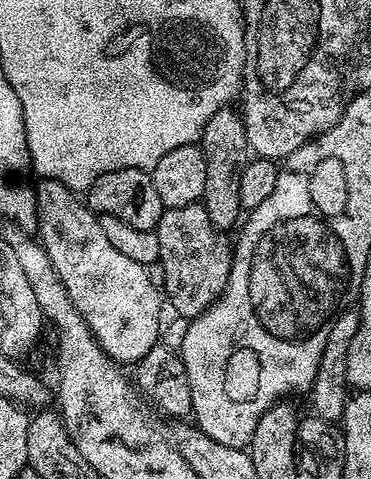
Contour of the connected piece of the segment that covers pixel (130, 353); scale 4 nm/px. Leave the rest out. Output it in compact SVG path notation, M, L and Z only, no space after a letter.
M52 178L42 179L39 183L41 184L36 187L36 223L37 229L39 228L37 234L55 272L63 280L71 301L77 306L91 333L106 353L120 364L138 363L160 339L161 302L163 303L160 289L149 278L146 265L126 257L121 250L113 246L113 242L109 241L101 227L99 216L92 213L72 189Z

